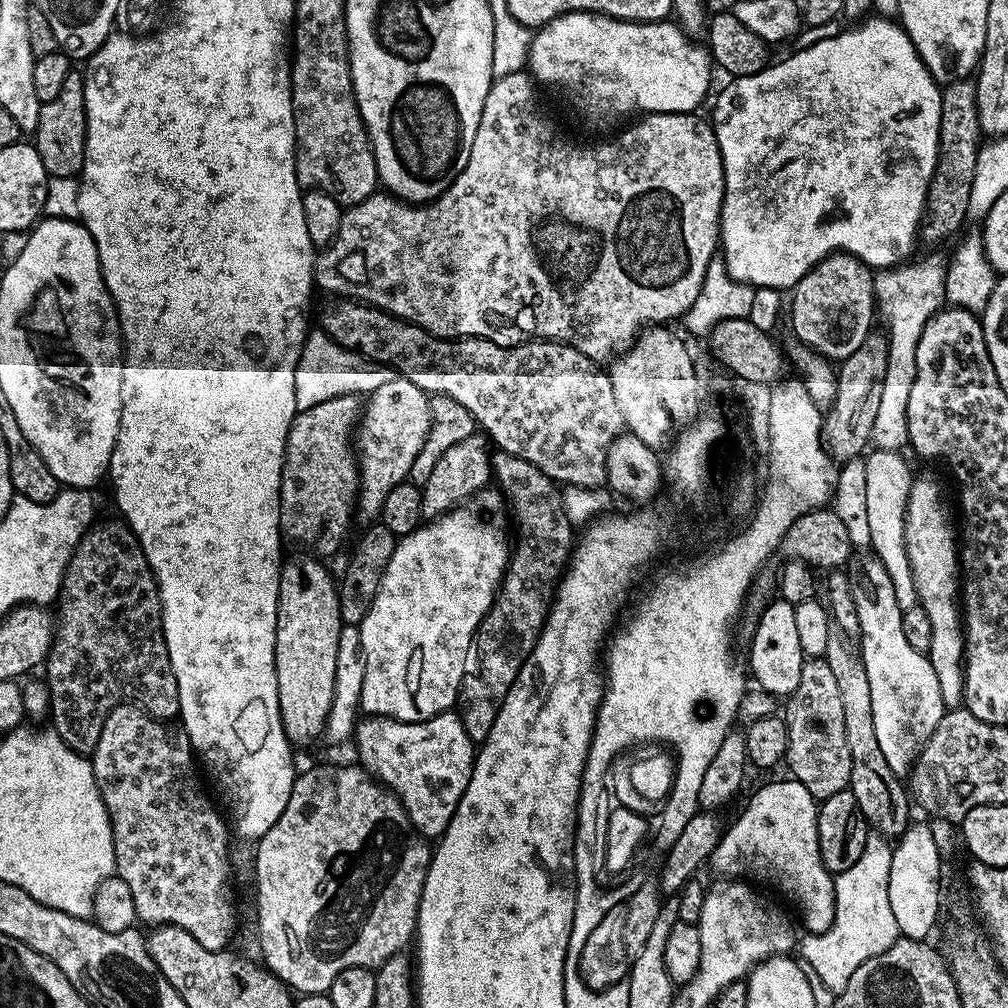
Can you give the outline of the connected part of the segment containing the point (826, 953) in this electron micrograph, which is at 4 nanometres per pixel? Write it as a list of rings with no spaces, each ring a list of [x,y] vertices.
[[[869,834],[866,838],[866,848],[862,850],[862,858],[858,858],[858,862],[850,866],[850,870],[835,877],[834,922],[825,932],[805,935],[805,940],[803,937],[799,941],[798,952],[801,952],[799,955],[803,963],[817,981],[820,979],[829,988],[829,993],[846,990],[850,974],[854,974],[854,970],[858,970],[862,962],[886,951],[901,935],[893,911],[890,910],[887,893],[892,850],[893,845],[885,837]]]

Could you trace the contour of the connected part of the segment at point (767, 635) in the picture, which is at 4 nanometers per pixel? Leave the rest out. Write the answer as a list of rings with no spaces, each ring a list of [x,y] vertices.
[[[779,598],[769,600],[766,610],[762,610],[758,626],[754,630],[748,648],[748,664],[752,667],[752,676],[756,679],[755,687],[775,698],[787,698],[794,690],[798,690],[798,678],[802,678],[802,666],[805,662],[802,645],[798,642],[798,629],[794,627],[795,604]]]

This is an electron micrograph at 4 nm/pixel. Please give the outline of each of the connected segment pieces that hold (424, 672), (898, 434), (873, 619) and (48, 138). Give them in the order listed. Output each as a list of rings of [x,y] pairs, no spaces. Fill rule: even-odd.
[[[488,486],[477,492],[471,500],[465,500],[463,504],[451,508],[443,516],[421,523],[419,528],[397,539],[396,549],[390,558],[390,566],[386,566],[386,574],[382,574],[382,582],[374,598],[374,606],[370,606],[370,614],[366,614],[366,618],[358,625],[366,662],[366,678],[362,678],[360,707],[368,716],[388,716],[392,720],[418,724],[421,720],[429,720],[431,716],[439,716],[441,712],[449,711],[457,703],[460,683],[463,682],[464,674],[470,668],[470,653],[474,648],[476,632],[480,629],[480,623],[483,622],[486,613],[492,609],[492,603],[496,601],[496,593],[500,590],[500,583],[504,580],[504,571],[508,568],[510,532],[508,536],[507,530],[504,529],[507,524],[509,527],[505,497],[495,487]]]
[[[924,260],[921,264],[909,263],[895,270],[884,270],[875,277],[875,287],[896,292],[896,305],[892,308],[892,321],[888,324],[888,369],[882,390],[882,402],[874,418],[871,443],[876,448],[900,450],[908,444],[906,402],[910,402],[910,386],[916,377],[916,347],[928,319],[945,307],[944,283],[948,264],[940,260]]]
[[[875,554],[867,555],[853,555],[846,564],[860,623],[858,651],[870,681],[870,706],[874,706],[874,734],[878,737],[878,746],[886,758],[886,766],[890,766],[895,776],[904,778],[911,773],[916,757],[934,734],[946,709],[934,666],[925,653],[914,650],[910,642],[906,642],[900,596],[894,590],[894,582],[890,582],[890,574],[886,574],[886,566],[882,566]]]
[[[80,70],[66,74],[66,83],[62,85],[61,92],[56,97],[50,98],[50,102],[40,105],[34,143],[42,158],[42,166],[46,166],[49,177],[79,177],[84,171],[84,155],[88,137],[84,78],[85,73]]]

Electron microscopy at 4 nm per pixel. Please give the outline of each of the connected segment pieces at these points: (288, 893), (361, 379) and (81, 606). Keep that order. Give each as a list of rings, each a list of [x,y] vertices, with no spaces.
[[[359,763],[353,764],[336,764],[333,768],[312,768],[309,772],[301,771],[296,777],[292,793],[290,794],[290,802],[286,802],[286,810],[282,810],[282,814],[278,818],[278,822],[274,826],[270,826],[270,830],[266,830],[266,834],[260,837],[256,848],[256,924],[260,927],[260,948],[264,951],[263,963],[268,971],[273,972],[283,984],[287,984],[289,989],[295,990],[300,994],[324,994],[334,982],[334,978],[338,978],[338,974],[342,974],[342,970],[346,970],[350,966],[358,966],[359,968],[370,968],[376,970],[380,965],[387,962],[392,956],[397,955],[404,947],[409,947],[410,941],[413,939],[416,931],[416,915],[420,909],[420,895],[424,889],[426,882],[426,874],[428,873],[428,864],[432,860],[433,849],[428,848],[429,841],[420,835],[420,831],[410,822],[408,811],[402,806],[402,802],[391,792],[385,788],[376,777],[372,776]]]
[[[319,330],[309,331],[304,337],[300,361],[294,370],[297,409],[310,410],[310,406],[318,406],[318,402],[326,402],[335,396],[368,394],[371,393],[374,385],[384,384],[393,379],[393,369],[387,364],[376,364],[373,372],[367,366],[369,367],[357,353],[343,348],[338,342],[331,340],[326,333]]]
[[[119,519],[108,520],[105,524],[97,523],[89,527],[84,533],[76,549],[72,551],[72,557],[68,567],[64,569],[64,580],[60,583],[60,595],[58,605],[60,609],[54,612],[54,631],[52,634],[52,645],[48,651],[46,669],[48,668],[48,689],[47,698],[50,709],[51,727],[70,746],[70,750],[81,754],[90,754],[98,746],[98,738],[102,734],[102,726],[106,726],[106,718],[119,706],[135,702],[141,705],[145,712],[149,712],[156,720],[172,722],[179,717],[180,703],[178,702],[178,682],[174,678],[174,670],[170,666],[170,654],[166,650],[166,638],[164,637],[164,616],[160,613],[160,587],[156,584],[156,578],[152,574],[152,567],[146,562],[142,546],[138,538],[127,524]]]

